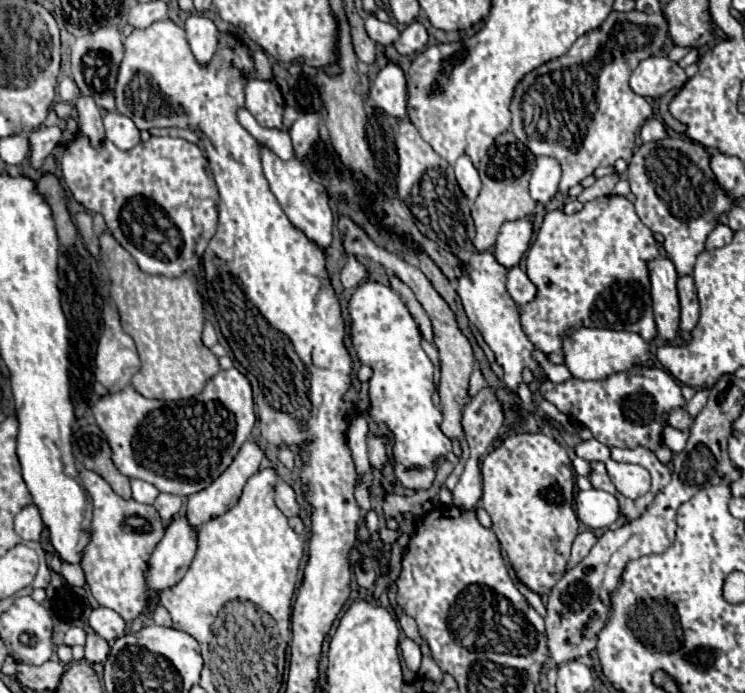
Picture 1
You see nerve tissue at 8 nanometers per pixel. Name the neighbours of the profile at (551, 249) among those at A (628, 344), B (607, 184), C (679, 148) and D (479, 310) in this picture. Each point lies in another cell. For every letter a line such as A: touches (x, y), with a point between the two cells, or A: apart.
A: touches (608, 328)
B: touches (597, 197)
C: touches (641, 219)
D: touches (525, 331)

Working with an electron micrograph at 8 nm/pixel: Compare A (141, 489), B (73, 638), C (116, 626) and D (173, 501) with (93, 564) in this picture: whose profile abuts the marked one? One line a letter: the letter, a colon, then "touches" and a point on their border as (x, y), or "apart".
A: touches (141, 503)
B: apart
C: touches (116, 612)
D: touches (158, 514)

